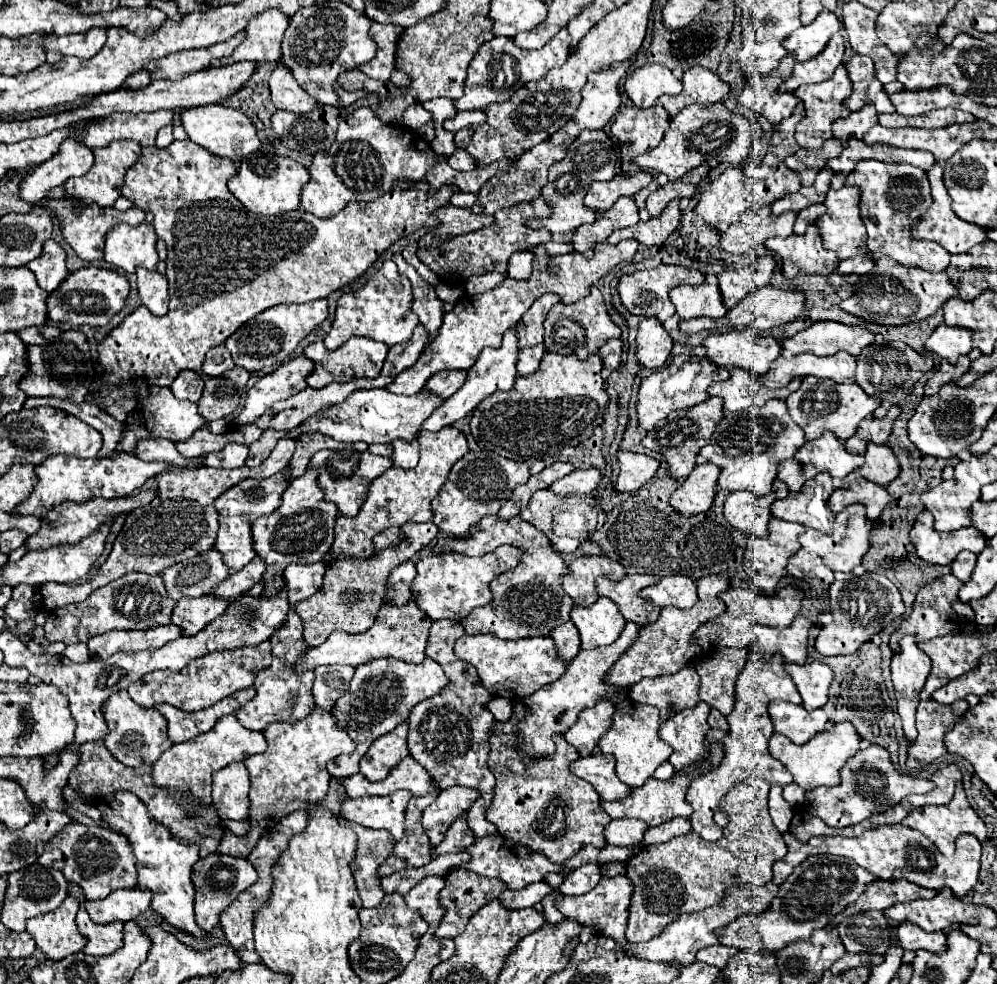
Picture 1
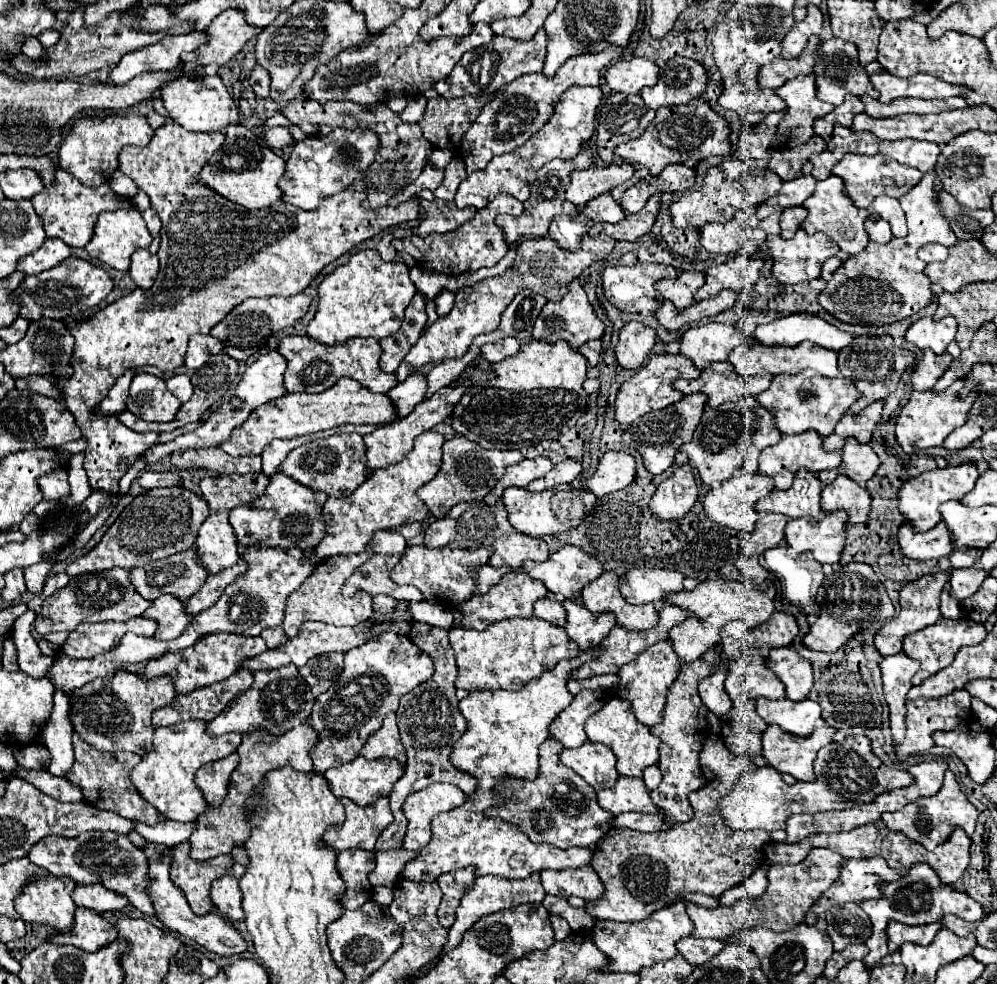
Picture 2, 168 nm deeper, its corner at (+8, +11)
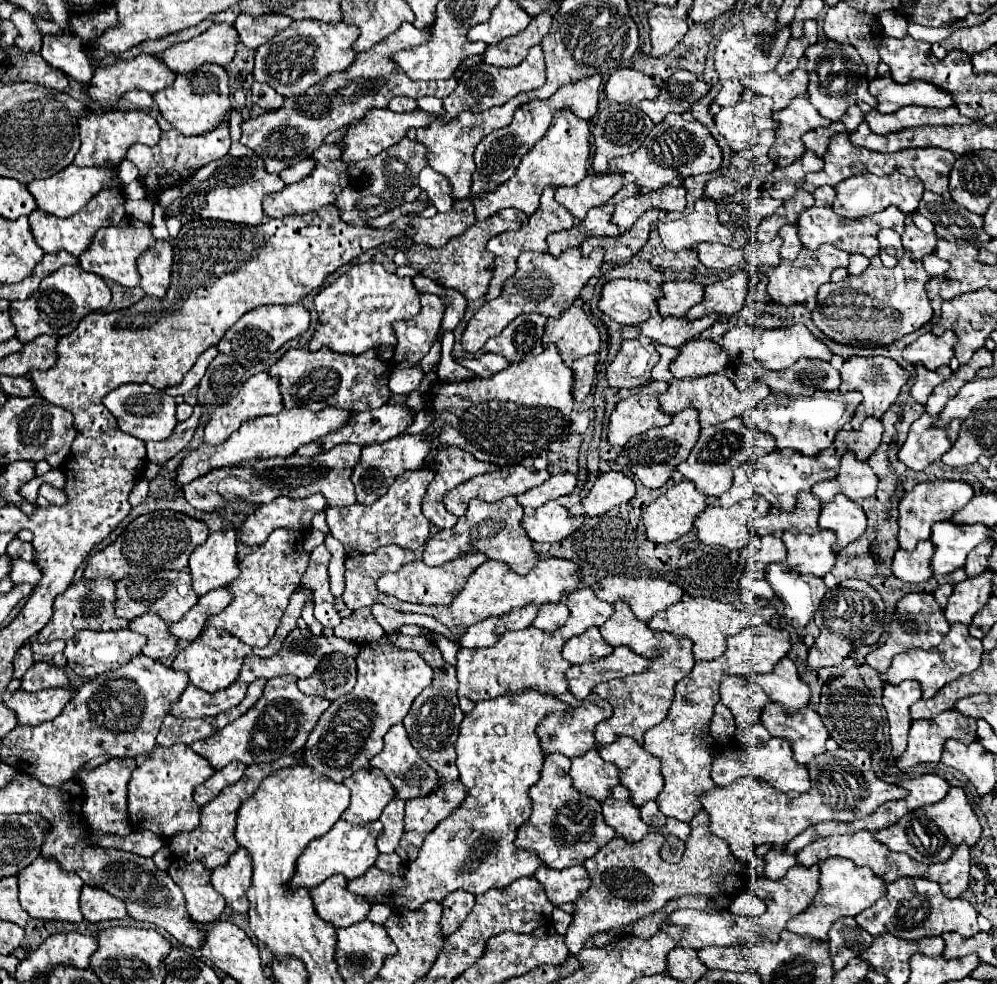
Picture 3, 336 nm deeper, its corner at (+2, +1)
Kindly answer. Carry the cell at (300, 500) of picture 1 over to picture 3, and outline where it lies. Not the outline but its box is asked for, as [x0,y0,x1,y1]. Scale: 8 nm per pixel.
[240,494,327,546]

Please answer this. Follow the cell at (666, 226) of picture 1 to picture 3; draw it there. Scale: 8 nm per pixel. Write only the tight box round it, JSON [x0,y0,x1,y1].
[598,210,658,264]

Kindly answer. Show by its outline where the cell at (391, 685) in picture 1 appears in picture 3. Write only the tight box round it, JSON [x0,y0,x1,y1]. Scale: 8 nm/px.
[304,638,432,782]

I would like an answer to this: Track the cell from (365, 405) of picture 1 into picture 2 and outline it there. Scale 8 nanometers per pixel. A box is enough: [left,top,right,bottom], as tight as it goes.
[222,378,398,456]

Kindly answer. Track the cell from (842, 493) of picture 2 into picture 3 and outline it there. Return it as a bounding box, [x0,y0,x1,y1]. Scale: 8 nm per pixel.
[818,494,866,552]

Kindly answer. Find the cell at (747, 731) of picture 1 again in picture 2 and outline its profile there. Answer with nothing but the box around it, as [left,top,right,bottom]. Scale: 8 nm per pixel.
[720,654,786,756]

